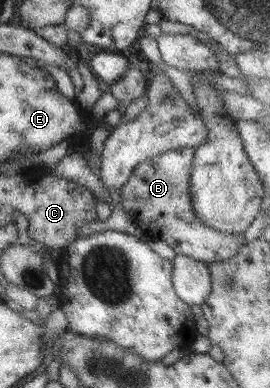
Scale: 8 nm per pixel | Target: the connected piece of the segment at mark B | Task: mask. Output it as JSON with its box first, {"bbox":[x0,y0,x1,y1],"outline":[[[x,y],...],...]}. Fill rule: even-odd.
{"bbox":[119,147,246,263],"outline":[[[177,147],[152,158],[143,160],[133,168],[123,186],[119,187],[119,202],[122,210],[135,223],[144,224],[146,240],[161,240],[176,254],[209,263],[231,258],[246,243],[243,234],[221,233],[203,225],[191,207],[189,197],[189,173],[192,170],[193,147]]]}

